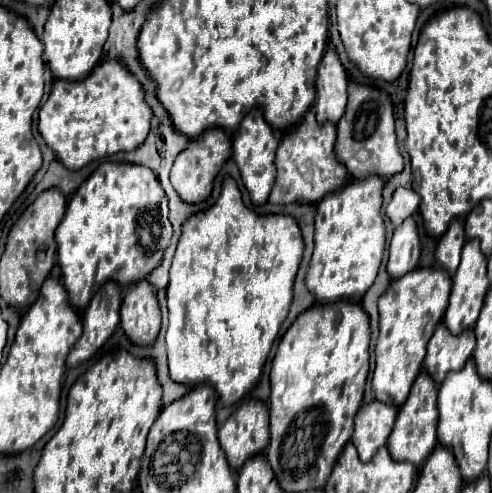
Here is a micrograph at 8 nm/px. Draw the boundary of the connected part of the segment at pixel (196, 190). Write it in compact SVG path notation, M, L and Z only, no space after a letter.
M208 128L202 136L190 140L190 146L186 146L182 154L178 154L178 158L174 160L172 172L170 172L170 182L184 202L200 202L210 196L212 180L216 178L220 166L228 160L230 148L232 148L232 142L224 130Z

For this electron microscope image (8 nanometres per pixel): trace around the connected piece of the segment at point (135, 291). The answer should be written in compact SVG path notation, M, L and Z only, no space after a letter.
M146 278L126 290L120 318L120 326L132 342L144 346L156 340L160 330L160 306L156 288Z

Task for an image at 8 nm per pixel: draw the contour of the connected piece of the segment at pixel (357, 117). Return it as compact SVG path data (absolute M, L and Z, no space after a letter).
M358 82L348 84L348 106L338 122L336 156L340 162L346 164L348 172L354 178L366 178L370 174L390 178L404 168L404 160L398 152L394 134L394 108L390 96L384 90Z

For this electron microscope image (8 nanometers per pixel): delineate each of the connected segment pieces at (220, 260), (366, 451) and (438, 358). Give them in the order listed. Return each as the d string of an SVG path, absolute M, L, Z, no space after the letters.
M226 176L218 200L182 226L172 260L168 284L170 324L166 330L170 378L180 384L210 382L224 404L234 404L250 392L260 378L272 342L288 314L302 254L304 238L294 216L256 214L244 206L238 184Z
M384 402L364 404L354 418L354 434L352 442L358 448L360 460L368 462L376 454L380 446L386 444L390 430L394 426L394 418L398 416L398 408Z
M438 322L424 358L424 370L434 378L436 384L442 384L448 372L460 370L470 358L476 346L474 330L462 330L460 334L452 334L444 322Z

